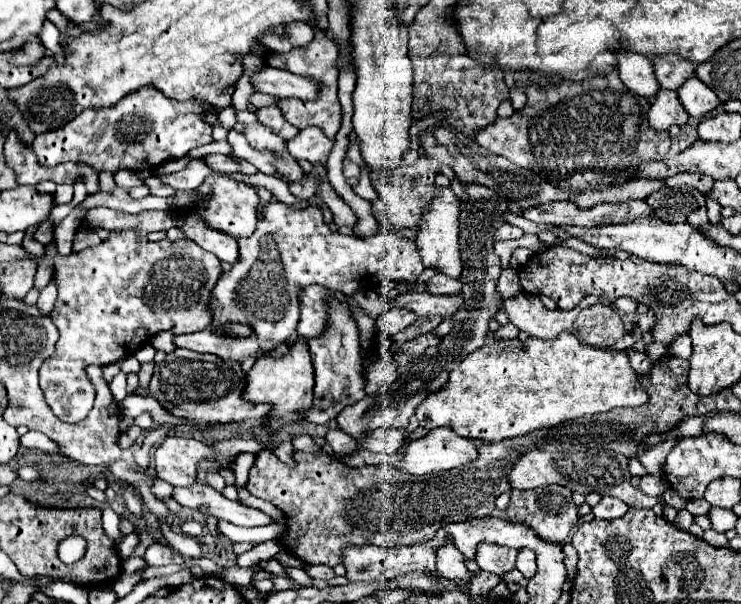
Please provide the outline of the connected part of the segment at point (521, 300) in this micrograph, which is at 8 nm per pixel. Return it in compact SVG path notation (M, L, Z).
M522 292L514 298L504 300L504 310L510 322L528 336L554 340L564 332L564 312L560 308L548 310L534 294Z

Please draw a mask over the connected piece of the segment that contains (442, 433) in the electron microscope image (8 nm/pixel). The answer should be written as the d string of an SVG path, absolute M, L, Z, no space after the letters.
M434 428L406 448L402 470L420 476L462 468L476 458L478 450L474 438L458 436L452 428Z

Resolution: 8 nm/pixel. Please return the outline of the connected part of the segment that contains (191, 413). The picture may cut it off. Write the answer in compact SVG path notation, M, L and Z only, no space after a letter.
M176 348L164 362L154 364L154 376L148 386L138 386L136 396L152 396L160 406L182 420L196 424L228 424L236 420L258 420L270 410L268 404L250 404L242 400L246 374L238 362L222 360L214 354L198 354Z

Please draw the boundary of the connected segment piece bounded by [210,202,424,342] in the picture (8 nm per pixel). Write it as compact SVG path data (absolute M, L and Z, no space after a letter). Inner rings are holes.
M270 202L258 212L254 234L246 240L238 240L238 248L238 264L222 274L222 280L214 286L214 296L210 296L214 324L242 320L242 324L254 328L260 340L274 342L296 338L296 324L300 318L298 296L310 284L330 286L352 296L362 288L372 288L372 282L378 278L406 282L416 280L424 272L424 264L412 242L392 232L372 238L338 234L328 228L322 210L314 206L292 210L282 202ZM232 302L236 310L232 310Z

